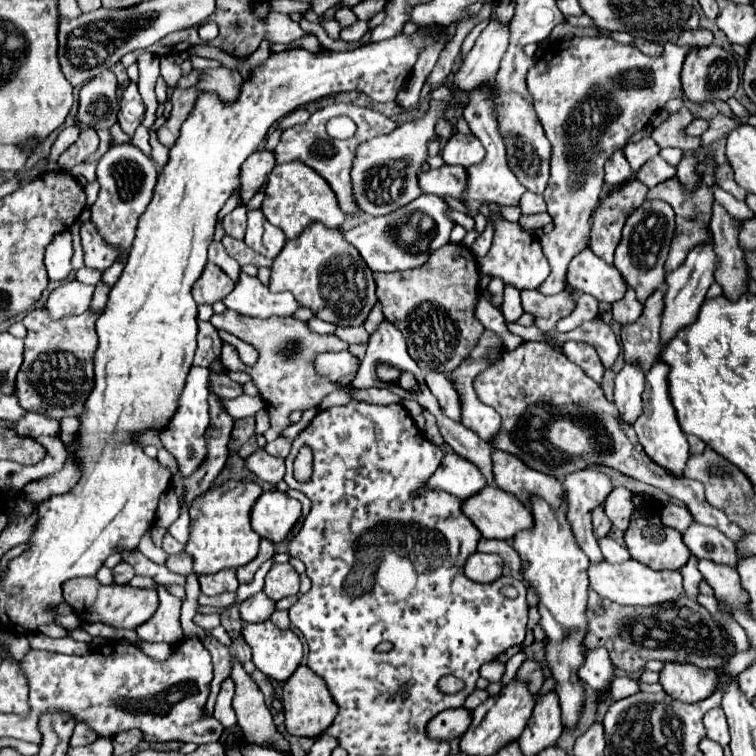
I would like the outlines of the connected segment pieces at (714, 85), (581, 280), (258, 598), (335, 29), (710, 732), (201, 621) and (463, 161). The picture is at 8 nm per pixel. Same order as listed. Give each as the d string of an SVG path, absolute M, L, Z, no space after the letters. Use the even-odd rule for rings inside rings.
M716 45L694 47L694 49L690 49L690 55L686 55L686 59L684 59L682 89L692 103L704 103L704 101L712 101L712 99L726 101L728 97L732 97L736 93L738 81L740 79L738 79L736 61L734 61L732 53L724 51L722 47L716 47Z
M590 249L580 251L570 261L566 281L574 291L588 293L604 303L614 303L626 293L626 281L618 269L598 259Z
M260 591L240 605L240 615L248 623L262 623L270 619L270 615L274 613L274 605L276 603L266 593Z
M334 17L331 19L320 18L321 25L325 29L326 33L333 39L338 40L340 38L340 25Z
M720 707L708 711L704 715L704 727L706 727L706 737L720 743L720 745L728 745L730 743L730 733L728 733L728 723L726 723L726 715Z
M196 613L193 621L203 629L210 630L220 625L220 616L218 614Z
M456 131L452 135L452 139L448 139L448 143L442 151L442 157L448 165L470 167L470 165L476 165L482 161L484 147L474 135L464 135L464 133Z

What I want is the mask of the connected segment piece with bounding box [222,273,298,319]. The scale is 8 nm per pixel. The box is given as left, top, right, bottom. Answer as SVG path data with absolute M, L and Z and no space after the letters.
M240 273L234 291L226 295L222 303L236 313L260 319L272 315L290 317L298 309L298 303L290 293L270 293L258 277L250 277L246 273Z

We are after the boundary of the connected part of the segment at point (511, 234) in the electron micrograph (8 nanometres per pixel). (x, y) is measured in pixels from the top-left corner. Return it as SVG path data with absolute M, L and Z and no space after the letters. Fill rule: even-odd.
M494 213L492 219L494 219L494 241L490 251L479 260L480 272L496 275L504 283L514 285L516 289L538 289L538 285L550 275L550 265L542 253L538 237L524 233L518 223L510 223Z

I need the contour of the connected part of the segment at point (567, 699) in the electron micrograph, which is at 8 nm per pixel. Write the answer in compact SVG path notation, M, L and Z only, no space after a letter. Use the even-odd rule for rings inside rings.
M530 495L530 511L534 515L534 527L530 531L518 531L518 535L514 535L514 549L518 551L520 559L522 559L522 577L532 585L536 587L538 595L540 595L540 603L538 603L538 609L540 609L540 625L542 629L546 631L546 641L548 641L548 663L550 663L550 671L554 675L554 679L558 681L556 685L556 693L560 697L560 707L562 707L562 721L566 727L572 727L576 725L578 721L578 713L580 713L580 707L582 707L582 701L584 701L584 689L580 685L580 679L576 675L578 667L584 663L584 651L586 647L582 645L582 639L586 635L586 601L588 601L588 575L586 575L586 569L590 565L586 553L580 551L576 539L574 539L574 533L572 533L572 527L570 527L570 521L566 519L566 495L562 497L562 507L550 507L544 499L538 499L536 495Z

